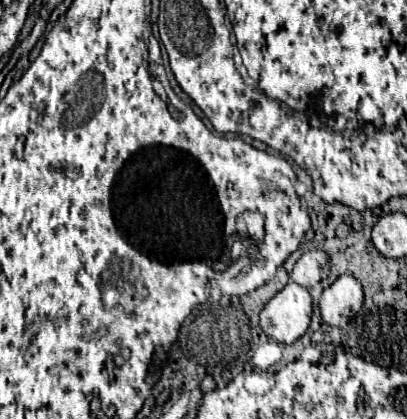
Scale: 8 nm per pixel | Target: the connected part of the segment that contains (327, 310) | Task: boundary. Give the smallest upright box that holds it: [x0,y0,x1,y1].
[318,275,364,327]

